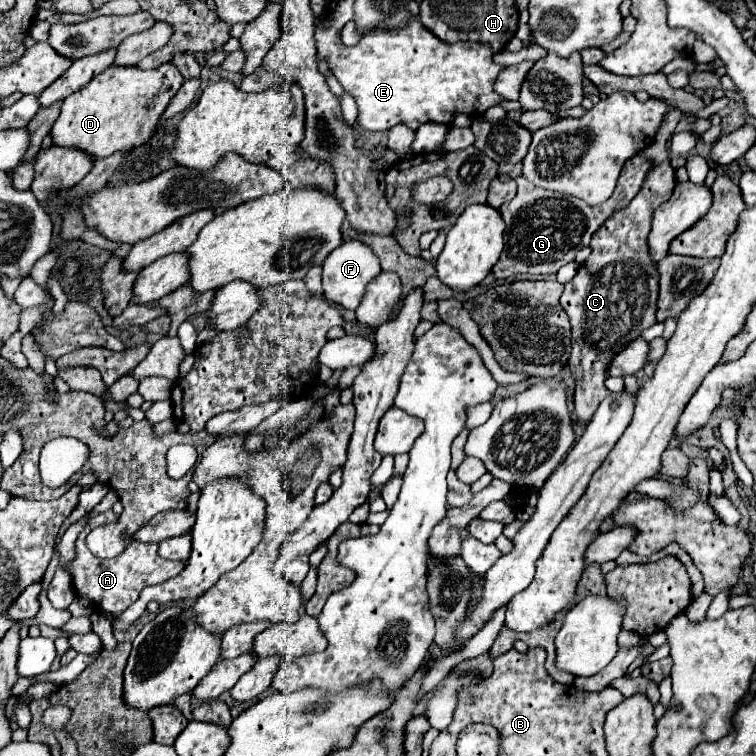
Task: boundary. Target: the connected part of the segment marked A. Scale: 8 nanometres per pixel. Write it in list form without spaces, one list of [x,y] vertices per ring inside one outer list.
[[[106,510],[102,514],[96,514],[92,518],[88,518],[86,526],[82,528],[78,540],[76,540],[76,560],[72,562],[70,566],[70,574],[72,574],[72,580],[74,580],[74,588],[80,596],[88,596],[94,604],[96,610],[102,610],[102,612],[108,612],[112,616],[120,616],[130,604],[134,604],[140,596],[140,592],[146,588],[146,586],[154,586],[154,584],[160,584],[160,582],[166,582],[168,578],[174,578],[176,574],[182,572],[184,564],[182,562],[170,562],[170,560],[164,560],[158,556],[158,544],[150,542],[150,544],[144,544],[144,542],[138,542],[138,540],[132,540],[132,544],[128,544],[126,552],[112,558],[112,560],[102,560],[102,558],[96,558],[92,556],[92,552],[88,550],[86,546],[86,536],[92,528],[96,526],[102,526],[102,524],[110,524],[110,522],[116,522],[118,516],[112,512],[112,510]]]

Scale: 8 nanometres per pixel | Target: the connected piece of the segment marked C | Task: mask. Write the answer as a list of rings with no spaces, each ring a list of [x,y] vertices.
[[[672,108],[658,130],[654,142],[644,150],[652,158],[654,166],[644,180],[642,190],[636,198],[610,216],[592,236],[592,254],[578,268],[578,274],[564,286],[560,304],[570,318],[572,326],[572,352],[568,366],[576,376],[574,410],[580,422],[588,422],[596,412],[598,404],[610,394],[604,386],[608,362],[624,348],[630,340],[638,338],[642,330],[656,324],[656,298],[658,298],[658,276],[656,264],[648,256],[648,232],[652,214],[658,204],[664,204],[674,190],[676,176],[670,166],[670,154],[666,142],[674,134],[680,122],[680,110]]]

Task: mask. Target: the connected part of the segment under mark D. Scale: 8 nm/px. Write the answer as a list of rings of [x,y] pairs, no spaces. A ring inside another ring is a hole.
[[[162,64],[156,70],[110,66],[62,102],[60,116],[50,130],[52,142],[54,146],[64,148],[74,146],[90,154],[94,160],[102,160],[116,152],[130,152],[156,134],[158,120],[182,82],[182,74],[174,64]]]

